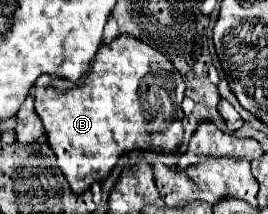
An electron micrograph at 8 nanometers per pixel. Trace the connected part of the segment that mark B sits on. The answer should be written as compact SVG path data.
M118 36L110 44L100 46L100 56L94 58L84 80L68 82L42 74L34 86L36 114L42 120L48 144L56 156L56 164L74 194L82 194L90 190L94 182L106 180L116 168L118 158L130 150L150 150L162 154L176 152L184 136L184 112L180 108L182 98L184 78L172 66L172 62L164 54L152 52L150 46L134 40L132 36Z

